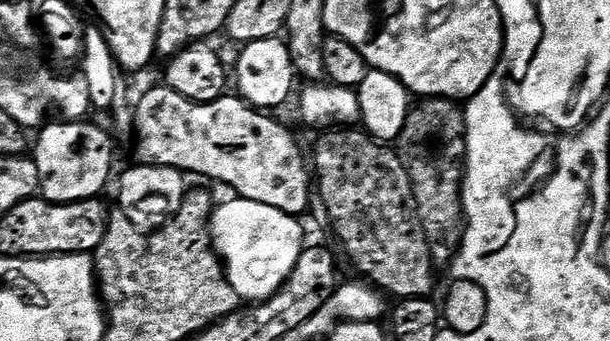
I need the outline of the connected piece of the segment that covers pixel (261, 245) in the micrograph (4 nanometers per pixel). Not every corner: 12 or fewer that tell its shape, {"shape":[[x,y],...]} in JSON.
{"shape":[[256,200],[211,213],[239,299],[265,302],[304,249],[301,221]]}

